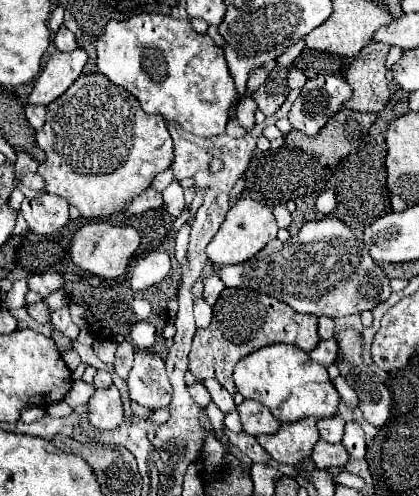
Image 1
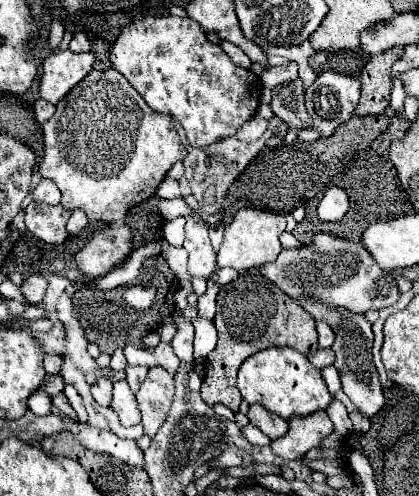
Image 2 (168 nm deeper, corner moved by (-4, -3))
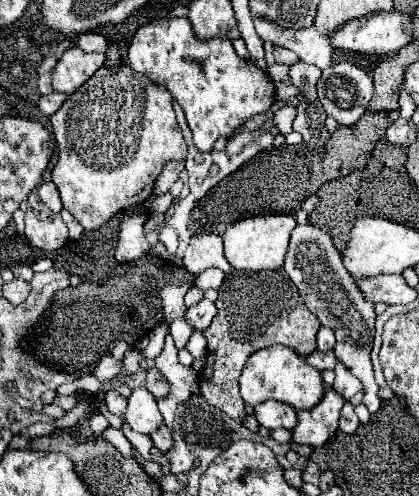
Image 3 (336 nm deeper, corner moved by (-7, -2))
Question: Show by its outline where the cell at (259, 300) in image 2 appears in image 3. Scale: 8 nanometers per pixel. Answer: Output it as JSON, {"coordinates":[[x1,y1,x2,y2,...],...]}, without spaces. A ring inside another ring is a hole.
{"coordinates":[[282,269,260,273,230,271,218,291,216,319,208,329,204,329,204,337,208,341,208,361,200,371,202,397,210,405,222,409,226,415,242,423,246,411,244,399,238,393,238,377,246,359,254,351,270,345,286,345,300,357,308,357,316,351,318,329,320,321,304,307,296,285]]}

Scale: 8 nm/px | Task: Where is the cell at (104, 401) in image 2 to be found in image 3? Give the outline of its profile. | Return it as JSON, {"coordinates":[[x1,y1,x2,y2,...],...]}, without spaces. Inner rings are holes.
{"coordinates":[[108,391,108,393,106,393,106,405,108,405,108,411,110,411,110,413,114,413,114,415,124,415,128,401,126,401,118,391]]}

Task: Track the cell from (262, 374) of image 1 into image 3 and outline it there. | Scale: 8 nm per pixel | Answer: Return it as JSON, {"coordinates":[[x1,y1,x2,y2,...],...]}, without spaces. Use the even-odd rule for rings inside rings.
{"coordinates":[[272,345,256,351,246,361,240,375,240,395,246,401,246,405,252,407,268,399,276,399,292,405,296,411,302,411,302,409,312,409,316,403,320,403,324,395,324,383,320,373,314,367,308,367,304,357,300,357,296,351,284,345]]}

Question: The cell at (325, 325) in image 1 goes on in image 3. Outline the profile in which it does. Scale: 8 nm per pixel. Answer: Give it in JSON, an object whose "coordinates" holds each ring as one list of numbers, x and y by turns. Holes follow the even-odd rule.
{"coordinates":[[320,327,320,331,318,331,318,349,322,353,332,351,334,349,334,343,336,343,334,331,332,329,326,329,326,327]]}

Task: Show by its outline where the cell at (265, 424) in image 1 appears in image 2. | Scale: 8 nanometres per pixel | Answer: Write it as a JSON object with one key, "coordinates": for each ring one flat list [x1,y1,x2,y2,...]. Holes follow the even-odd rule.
{"coordinates":[[251,404,249,406,249,412,247,412,247,418,253,426,257,426,265,436,269,436,271,440,277,440,281,436,285,436,287,432,287,420,279,418,277,414,269,412,267,408,259,406,259,404]]}

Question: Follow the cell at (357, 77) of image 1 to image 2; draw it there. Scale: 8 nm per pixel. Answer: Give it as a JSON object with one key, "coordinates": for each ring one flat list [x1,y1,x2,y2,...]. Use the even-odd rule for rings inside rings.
{"coordinates":[[389,48,381,54,371,56,371,60,361,70,361,100,355,108,357,116,383,114,389,106,391,90,387,90,387,80,391,78,391,66,401,58,403,48]]}

